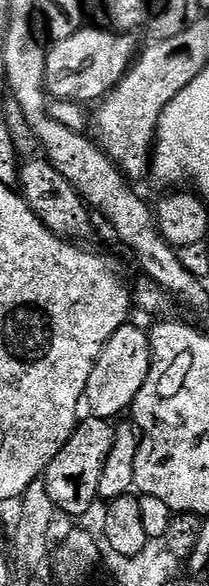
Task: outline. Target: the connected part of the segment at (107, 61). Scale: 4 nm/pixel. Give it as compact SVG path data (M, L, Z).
M81 28L63 37L47 51L45 80L47 93L54 99L65 98L68 102L99 103L111 94L124 75L132 69L138 57L136 42L128 32L108 30L87 30Z

